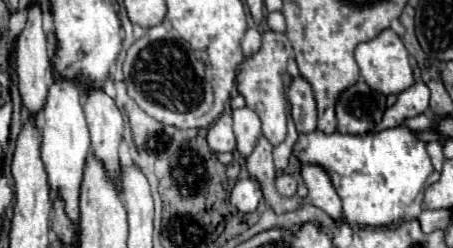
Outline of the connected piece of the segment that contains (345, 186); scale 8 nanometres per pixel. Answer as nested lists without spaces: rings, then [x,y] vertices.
[[[395,126],[367,136],[323,134],[319,130],[301,134],[293,154],[301,162],[319,164],[331,176],[337,194],[343,200],[343,214],[351,224],[389,226],[405,218],[405,208],[417,198],[425,180],[433,172],[427,144],[407,126]]]

